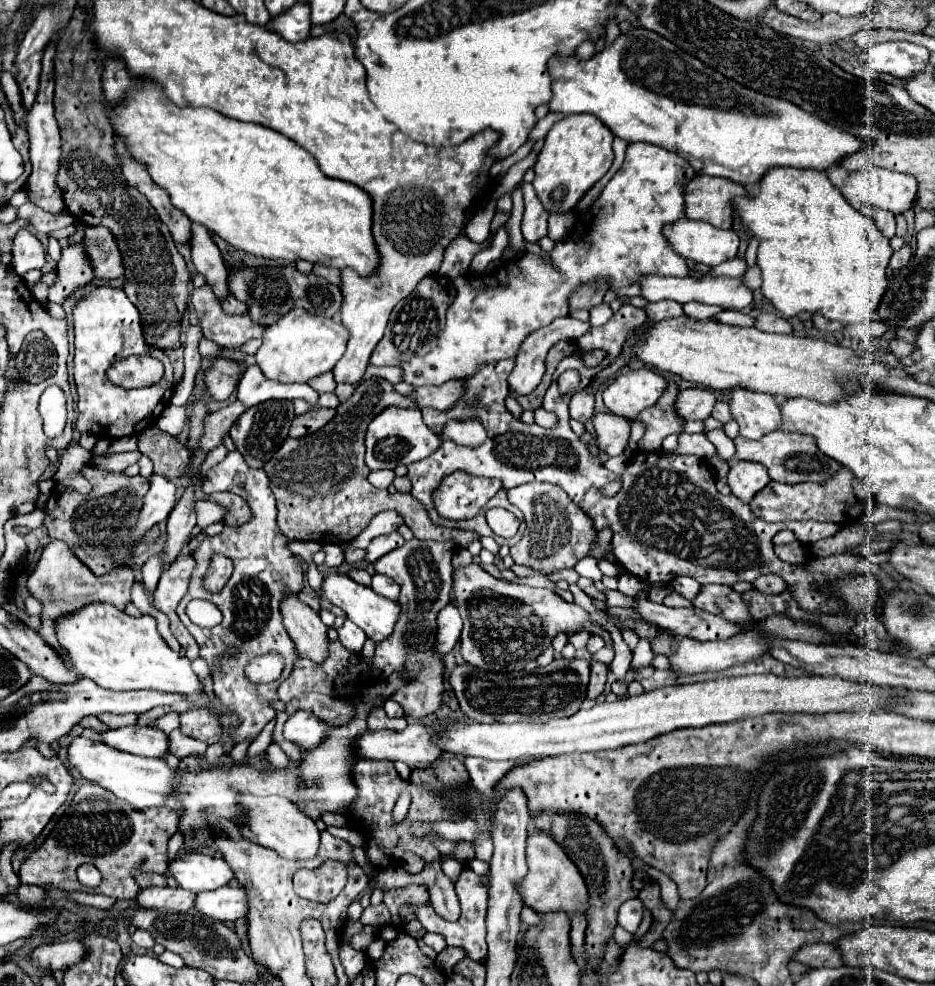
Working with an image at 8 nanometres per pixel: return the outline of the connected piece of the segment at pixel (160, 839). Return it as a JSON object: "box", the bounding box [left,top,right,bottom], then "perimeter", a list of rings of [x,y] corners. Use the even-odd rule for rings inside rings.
{"box":[19,785,179,899],"perimeter":[[[83,785],[73,797],[71,809],[57,821],[47,841],[31,853],[31,857],[21,865],[19,879],[23,885],[57,887],[63,891],[89,891],[99,895],[109,895],[115,899],[135,899],[139,885],[135,873],[165,873],[167,871],[167,841],[177,831],[179,811],[165,807],[155,811],[155,807],[143,811],[123,811],[119,799],[111,791],[99,785]],[[81,863],[91,863],[101,871],[101,885],[95,889],[85,889],[77,881],[77,867]]]}

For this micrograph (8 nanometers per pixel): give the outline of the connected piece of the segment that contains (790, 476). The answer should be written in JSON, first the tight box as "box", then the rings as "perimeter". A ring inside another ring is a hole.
{"box":[733,431,841,483],"perimeter":[[[771,431],[767,435],[763,435],[757,441],[751,439],[743,439],[737,437],[735,439],[735,455],[733,459],[737,461],[755,461],[761,463],[763,467],[767,467],[767,473],[773,481],[779,483],[801,483],[801,481],[823,481],[829,479],[835,471],[841,469],[839,463],[835,463],[833,459],[827,459],[817,447],[815,443],[811,443],[811,439],[807,439],[805,435],[795,435],[795,433],[783,433],[783,431]]]}

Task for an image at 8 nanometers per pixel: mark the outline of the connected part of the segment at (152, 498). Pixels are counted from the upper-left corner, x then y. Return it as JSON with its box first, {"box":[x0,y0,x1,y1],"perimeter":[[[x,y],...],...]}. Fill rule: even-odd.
{"box":[131,475,177,541],"perimeter":[[[151,475],[149,483],[151,483],[151,489],[143,499],[139,521],[133,527],[133,535],[131,535],[133,541],[143,539],[153,525],[163,523],[171,513],[171,509],[175,507],[175,495],[177,495],[175,483],[171,483],[167,477],[161,477],[161,475]]]}

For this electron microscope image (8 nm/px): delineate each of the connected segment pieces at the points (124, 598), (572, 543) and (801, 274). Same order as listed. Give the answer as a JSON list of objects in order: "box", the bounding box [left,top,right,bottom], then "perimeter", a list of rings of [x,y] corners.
[{"box":[27,539,135,663],"perimeter":[[[53,539],[51,541],[51,547],[45,547],[45,551],[41,553],[41,559],[37,561],[33,573],[27,577],[27,589],[29,593],[41,601],[43,605],[43,611],[41,611],[41,629],[39,629],[39,635],[43,637],[43,641],[53,647],[55,651],[59,651],[59,655],[63,655],[63,659],[69,663],[67,659],[67,653],[61,649],[57,637],[55,637],[55,619],[59,615],[67,615],[67,613],[73,613],[75,609],[83,609],[85,603],[95,603],[95,601],[101,601],[101,603],[109,603],[109,605],[115,605],[119,607],[121,611],[125,609],[125,605],[131,601],[131,585],[135,581],[135,575],[133,575],[133,569],[129,565],[125,567],[117,567],[105,575],[95,575],[91,573],[83,563],[79,563],[79,559],[75,555],[71,555],[71,549],[67,543],[63,541],[57,541]]]},{"box":[507,483,597,573],"perimeter":[[[527,483],[509,489],[507,497],[523,511],[527,523],[521,541],[511,547],[511,557],[517,565],[525,565],[541,573],[555,573],[561,569],[573,569],[577,561],[591,555],[591,547],[597,543],[597,531],[593,529],[591,519],[575,507],[561,487],[551,483]]]},{"box":[735,167,893,323],"perimeter":[[[775,167],[775,171],[767,171],[767,179],[759,183],[753,197],[735,199],[735,211],[741,215],[743,225],[759,239],[757,265],[763,271],[761,291],[785,319],[807,311],[819,313],[825,319],[859,323],[877,313],[879,301],[887,289],[887,265],[893,249],[875,223],[853,209],[827,175],[819,171]]]}]

